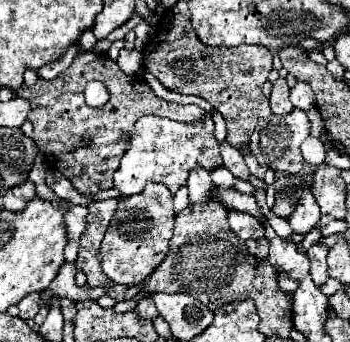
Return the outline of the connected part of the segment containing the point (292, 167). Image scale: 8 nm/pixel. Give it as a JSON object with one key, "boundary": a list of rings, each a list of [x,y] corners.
{"boundary":[[[295,108],[287,116],[271,114],[269,118],[261,118],[261,122],[257,124],[257,130],[253,130],[251,134],[249,150],[259,164],[267,164],[271,170],[277,172],[277,176],[289,176],[289,174],[297,174],[303,168],[303,156],[299,152],[299,146],[307,136],[309,136],[307,114]]]}

